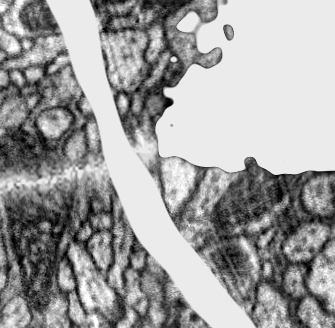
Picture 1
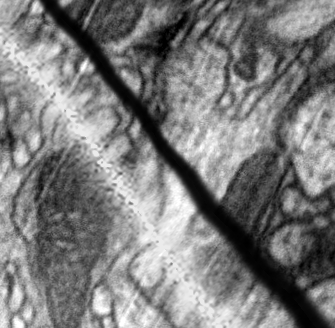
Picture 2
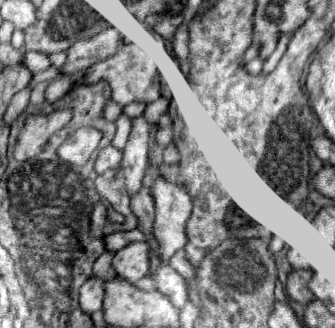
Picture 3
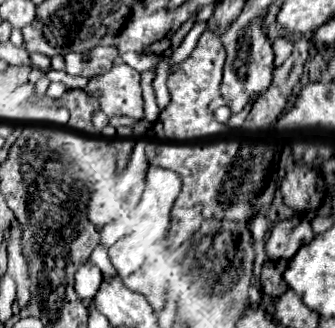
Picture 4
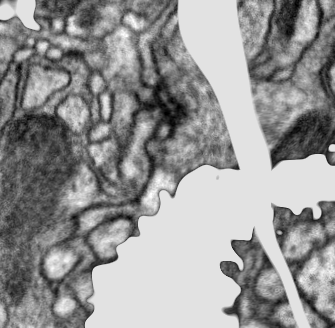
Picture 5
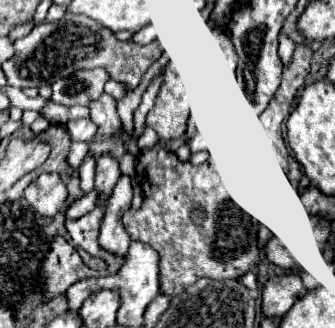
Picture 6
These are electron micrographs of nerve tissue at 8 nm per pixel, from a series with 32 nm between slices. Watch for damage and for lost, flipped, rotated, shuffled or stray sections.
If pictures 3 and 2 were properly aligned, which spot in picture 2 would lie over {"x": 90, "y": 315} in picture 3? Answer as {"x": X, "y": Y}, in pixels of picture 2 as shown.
{"x": 99, "y": 319}

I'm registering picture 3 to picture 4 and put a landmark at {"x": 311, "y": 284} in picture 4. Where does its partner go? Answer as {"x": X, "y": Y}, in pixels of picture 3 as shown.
{"x": 334, "y": 293}

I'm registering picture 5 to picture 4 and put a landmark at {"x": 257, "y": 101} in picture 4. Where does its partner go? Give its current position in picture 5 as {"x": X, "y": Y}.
{"x": 305, "y": 52}

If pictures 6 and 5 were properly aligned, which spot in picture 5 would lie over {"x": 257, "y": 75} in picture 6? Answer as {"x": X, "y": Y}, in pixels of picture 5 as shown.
{"x": 292, "y": 24}

